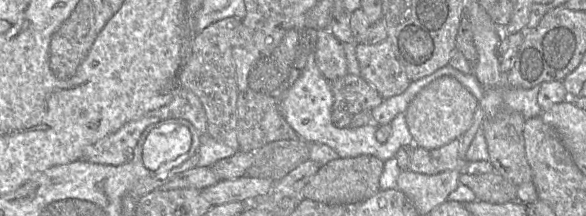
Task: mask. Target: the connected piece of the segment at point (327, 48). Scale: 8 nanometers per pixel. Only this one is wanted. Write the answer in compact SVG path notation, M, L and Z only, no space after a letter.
M328 29L317 30L315 62L329 82L348 74L343 45Z

